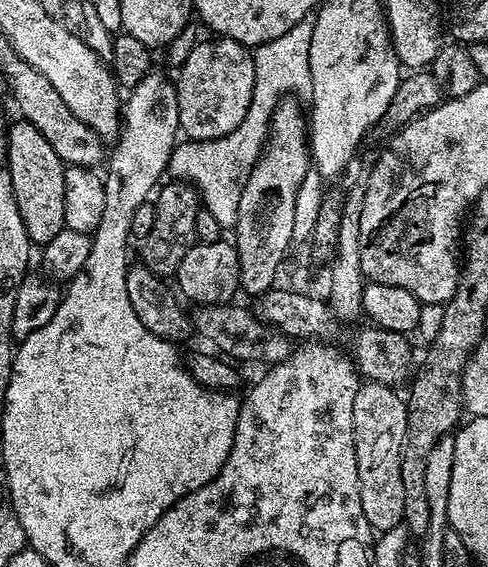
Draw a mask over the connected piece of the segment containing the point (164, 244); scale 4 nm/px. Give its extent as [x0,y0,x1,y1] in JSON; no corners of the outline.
[139,180,202,276]

